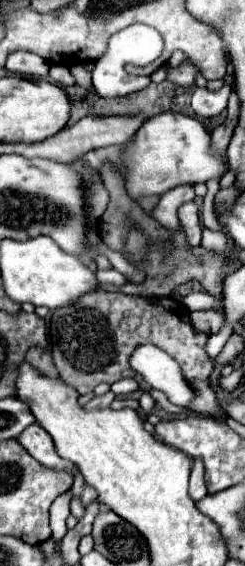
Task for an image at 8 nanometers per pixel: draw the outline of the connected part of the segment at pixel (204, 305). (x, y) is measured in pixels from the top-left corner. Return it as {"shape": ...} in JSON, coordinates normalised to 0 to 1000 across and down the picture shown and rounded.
{"shape":[[[837,514],[776,518],[743,528],[743,539],[776,551],[853,544],[902,549],[898,532]]]}

